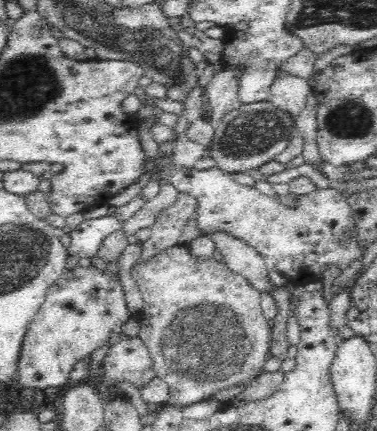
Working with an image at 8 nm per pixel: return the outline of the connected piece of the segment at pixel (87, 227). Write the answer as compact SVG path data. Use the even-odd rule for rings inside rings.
M110 215L85 220L70 233L68 256L75 258L97 256L100 242L114 231L122 229L123 226L123 220Z

